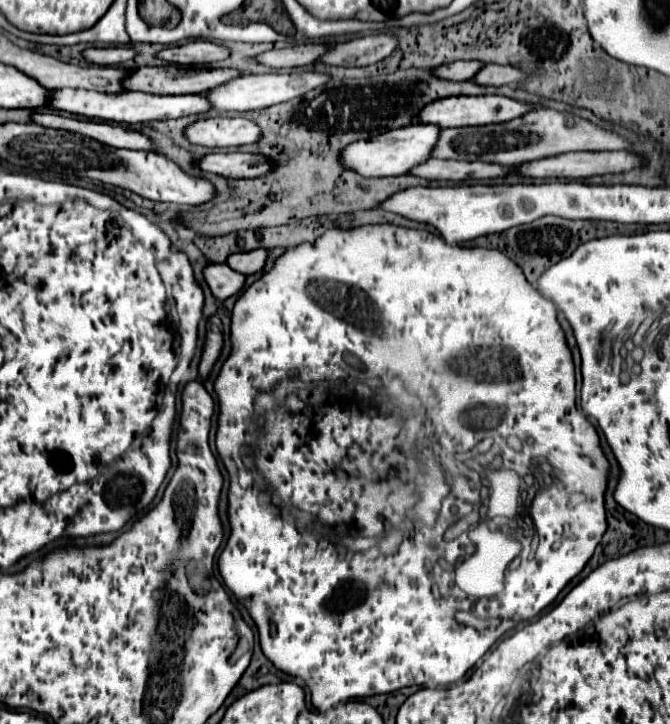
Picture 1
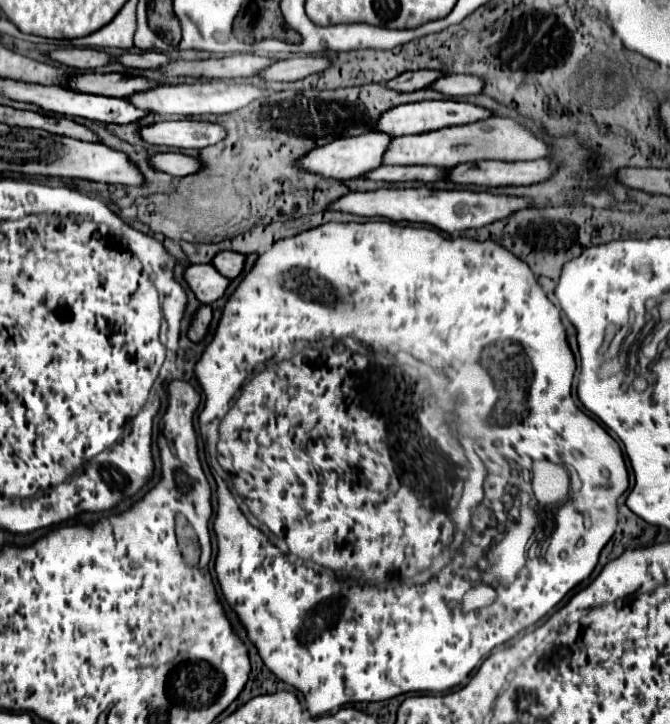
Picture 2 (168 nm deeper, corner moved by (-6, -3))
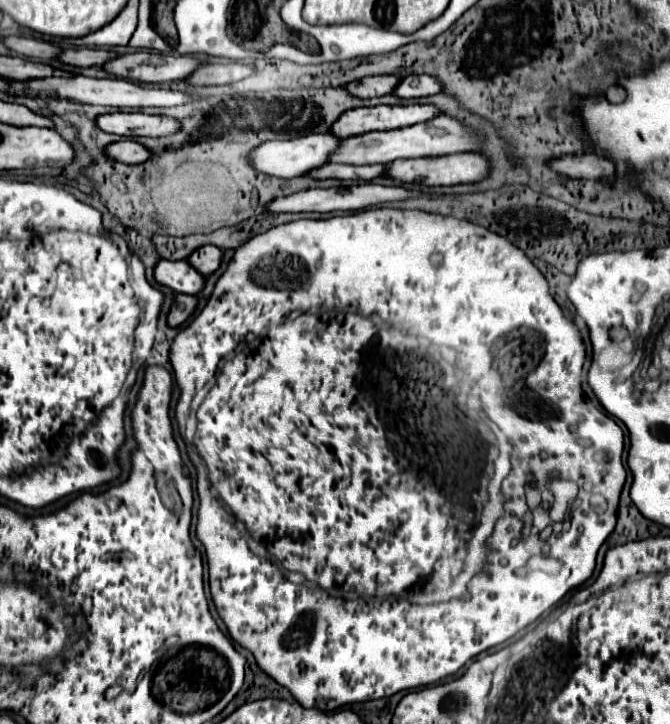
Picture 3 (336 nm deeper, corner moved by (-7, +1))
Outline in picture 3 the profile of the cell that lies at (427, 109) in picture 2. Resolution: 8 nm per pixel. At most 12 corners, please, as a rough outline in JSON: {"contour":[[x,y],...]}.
{"contour":[[420,104],[346,110],[330,134],[348,138],[430,120]]}

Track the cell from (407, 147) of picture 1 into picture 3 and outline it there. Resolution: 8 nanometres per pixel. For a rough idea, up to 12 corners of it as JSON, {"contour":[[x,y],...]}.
{"contour":[[332,134],[272,140],[248,162],[256,172],[294,178],[328,162]]}

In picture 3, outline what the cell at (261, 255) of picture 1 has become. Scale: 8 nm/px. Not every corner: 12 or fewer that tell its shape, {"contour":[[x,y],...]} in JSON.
{"contour":[[202,246],[186,262],[202,276],[218,270],[222,250]]}

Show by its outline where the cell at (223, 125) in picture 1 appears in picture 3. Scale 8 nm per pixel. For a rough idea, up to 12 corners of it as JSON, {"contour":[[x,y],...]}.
{"contour":[[114,112],[96,126],[118,136],[168,136],[174,118]]}

